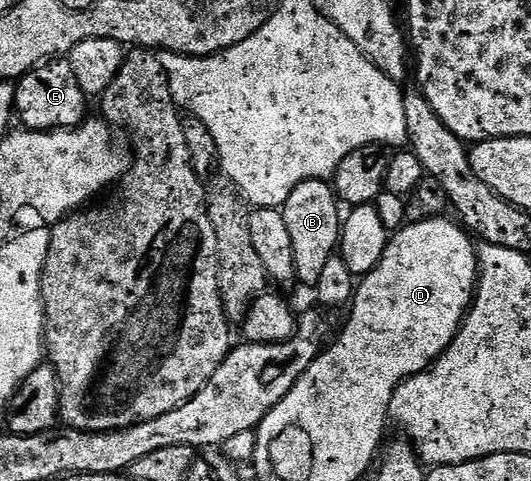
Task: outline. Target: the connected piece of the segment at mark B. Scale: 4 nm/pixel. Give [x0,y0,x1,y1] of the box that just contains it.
[282,180,343,286]

